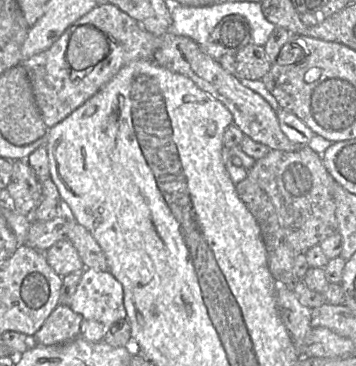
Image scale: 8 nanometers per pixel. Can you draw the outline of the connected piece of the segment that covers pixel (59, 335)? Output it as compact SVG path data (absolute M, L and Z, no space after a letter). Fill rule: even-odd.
M59 304L32 337L32 343L43 346L65 344L80 336L83 318L68 305Z

